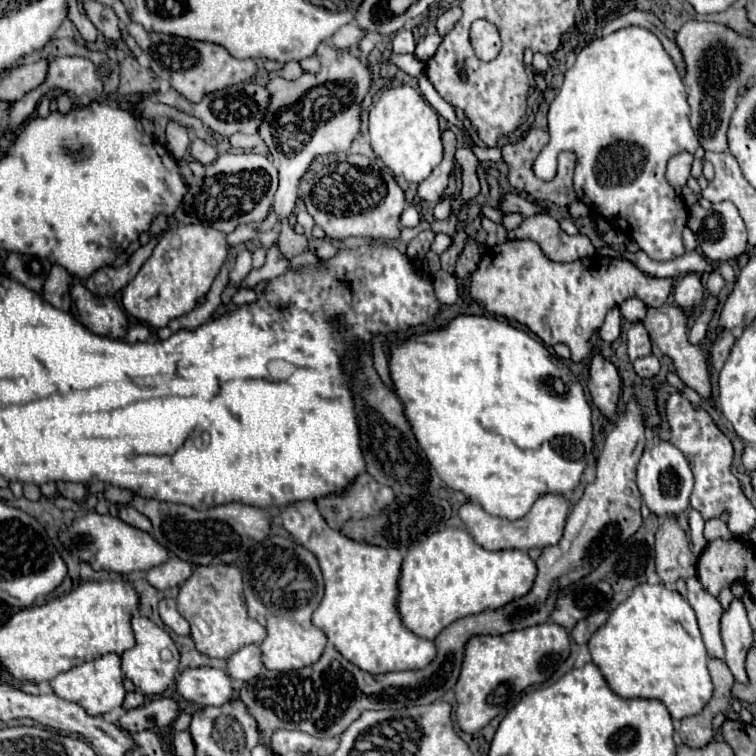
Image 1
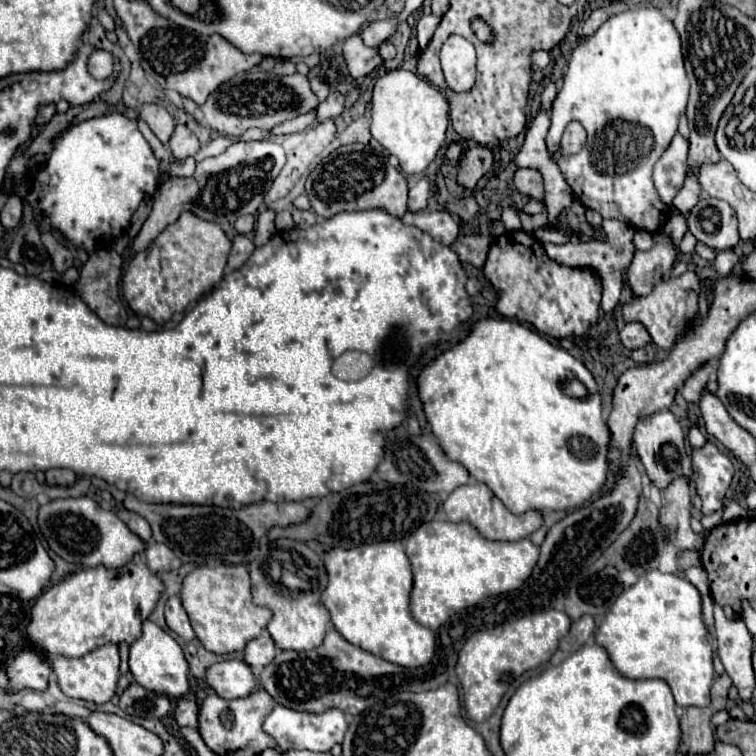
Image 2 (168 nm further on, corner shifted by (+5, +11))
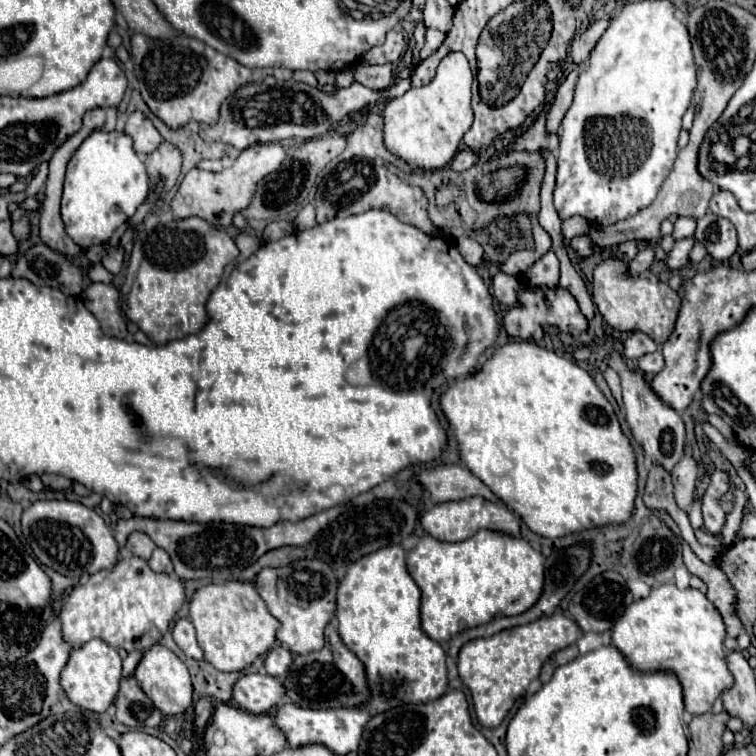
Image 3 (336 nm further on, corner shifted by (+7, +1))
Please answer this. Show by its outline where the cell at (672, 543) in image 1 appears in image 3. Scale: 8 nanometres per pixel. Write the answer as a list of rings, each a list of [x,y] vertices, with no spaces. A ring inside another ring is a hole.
[[[683,455],[683,459],[675,465],[675,469],[671,471],[673,477],[673,495],[675,495],[675,503],[677,507],[685,509],[691,501],[693,501],[693,491],[695,491],[695,483],[699,477],[699,467],[693,461],[691,455]]]

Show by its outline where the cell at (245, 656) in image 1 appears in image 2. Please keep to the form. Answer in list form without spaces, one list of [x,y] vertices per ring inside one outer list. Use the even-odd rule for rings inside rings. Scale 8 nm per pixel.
[[[263,633],[261,637],[253,639],[245,651],[243,651],[243,659],[251,665],[251,667],[267,667],[277,653],[277,645],[273,643],[271,635]]]

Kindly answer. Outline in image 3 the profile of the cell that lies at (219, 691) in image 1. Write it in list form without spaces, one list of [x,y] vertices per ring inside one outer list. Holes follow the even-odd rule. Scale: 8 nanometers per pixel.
[[[247,673],[233,685],[233,703],[249,713],[267,713],[283,693],[283,685],[271,675]]]

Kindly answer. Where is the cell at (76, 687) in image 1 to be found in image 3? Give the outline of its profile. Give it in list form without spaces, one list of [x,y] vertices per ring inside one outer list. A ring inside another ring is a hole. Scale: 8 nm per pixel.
[[[93,639],[83,647],[73,649],[65,669],[61,671],[61,687],[69,697],[69,701],[93,713],[107,711],[107,707],[113,703],[119,691],[119,683],[121,683],[121,657],[117,649],[109,647],[101,639]]]

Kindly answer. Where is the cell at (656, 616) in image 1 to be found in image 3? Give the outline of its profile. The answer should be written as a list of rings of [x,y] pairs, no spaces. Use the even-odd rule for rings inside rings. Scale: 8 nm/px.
[[[671,583],[653,587],[645,599],[633,601],[611,629],[611,645],[623,653],[623,657],[629,661],[633,669],[637,669],[639,673],[665,671],[679,679],[683,687],[685,709],[691,715],[701,715],[711,711],[715,699],[733,683],[733,677],[725,663],[723,639],[725,639],[725,623],[721,613],[715,609],[715,605],[701,591],[691,587],[677,589]]]

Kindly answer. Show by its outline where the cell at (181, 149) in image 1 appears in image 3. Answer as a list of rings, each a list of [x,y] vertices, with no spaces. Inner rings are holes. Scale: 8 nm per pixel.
[[[141,111],[129,115],[125,123],[125,133],[133,137],[133,147],[137,153],[153,153],[163,141],[151,119],[145,117]]]

